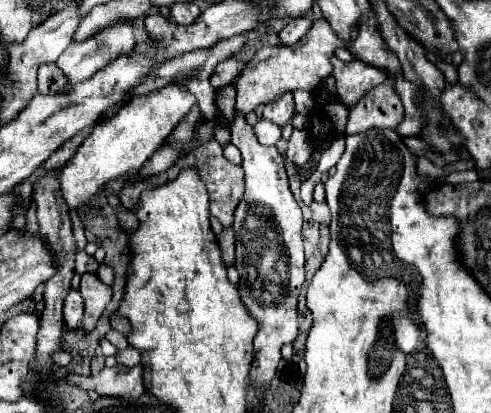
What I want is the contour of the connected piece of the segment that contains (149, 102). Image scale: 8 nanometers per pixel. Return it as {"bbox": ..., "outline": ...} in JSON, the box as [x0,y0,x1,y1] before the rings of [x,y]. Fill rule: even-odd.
{"bbox":[59,84,195,208],"outline":[[[167,84],[157,92],[149,92],[145,96],[129,100],[113,116],[101,120],[77,148],[69,164],[65,164],[65,168],[61,170],[59,182],[67,206],[77,208],[79,204],[85,204],[91,196],[95,196],[95,192],[105,182],[119,176],[135,174],[143,166],[143,162],[149,160],[151,154],[165,142],[165,136],[173,132],[181,118],[187,116],[195,102],[195,96],[185,92],[181,84]]]}

